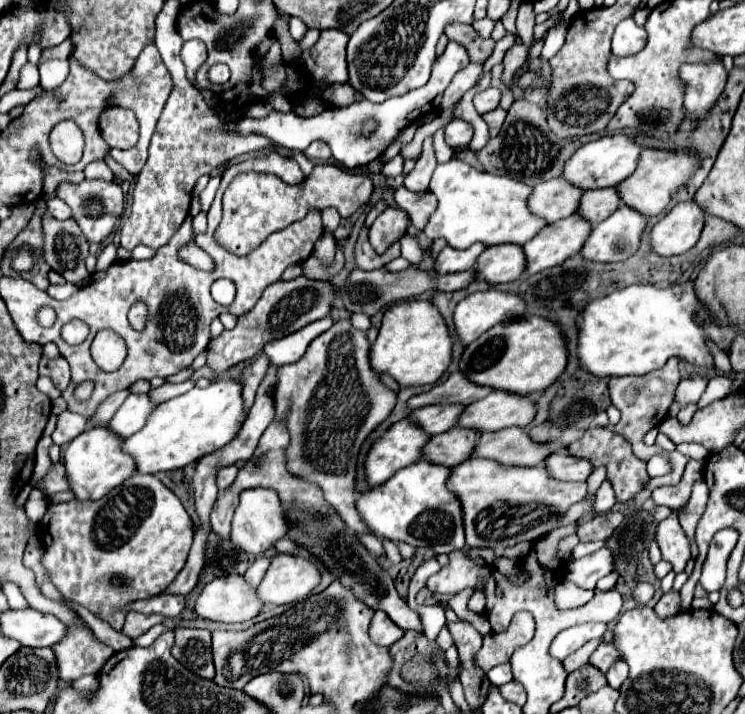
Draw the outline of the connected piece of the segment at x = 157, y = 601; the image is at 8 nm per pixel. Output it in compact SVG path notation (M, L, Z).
M159 594L159 596L145 598L145 600L135 600L131 604L133 604L133 610L137 612L145 612L145 614L159 612L165 618L175 618L183 610L183 596L181 594Z

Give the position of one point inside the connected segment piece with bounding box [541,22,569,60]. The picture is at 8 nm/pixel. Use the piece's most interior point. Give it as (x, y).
(555, 37)

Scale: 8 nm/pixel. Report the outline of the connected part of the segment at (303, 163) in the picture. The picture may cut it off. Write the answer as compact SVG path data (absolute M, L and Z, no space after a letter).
M289 150L289 156L297 160L297 164L301 166L301 170L303 170L303 174L305 174L305 176L309 176L309 174L311 174L311 170L313 170L313 162L311 162L311 160L307 160L307 158L305 158L305 154L303 154L301 150Z

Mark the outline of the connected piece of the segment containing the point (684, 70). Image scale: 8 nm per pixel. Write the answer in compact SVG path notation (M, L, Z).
M715 56L713 62L683 64L679 68L679 80L685 82L685 110L689 110L691 116L697 120L711 110L711 106L723 92L727 72L723 68L723 60Z

